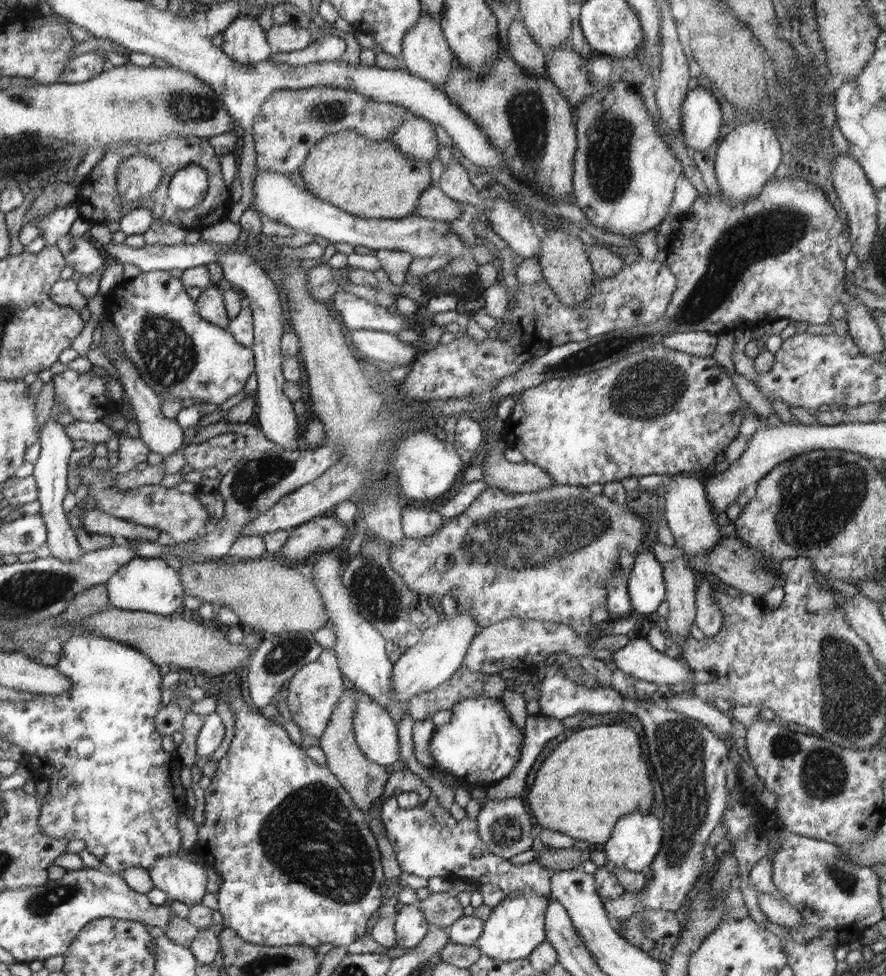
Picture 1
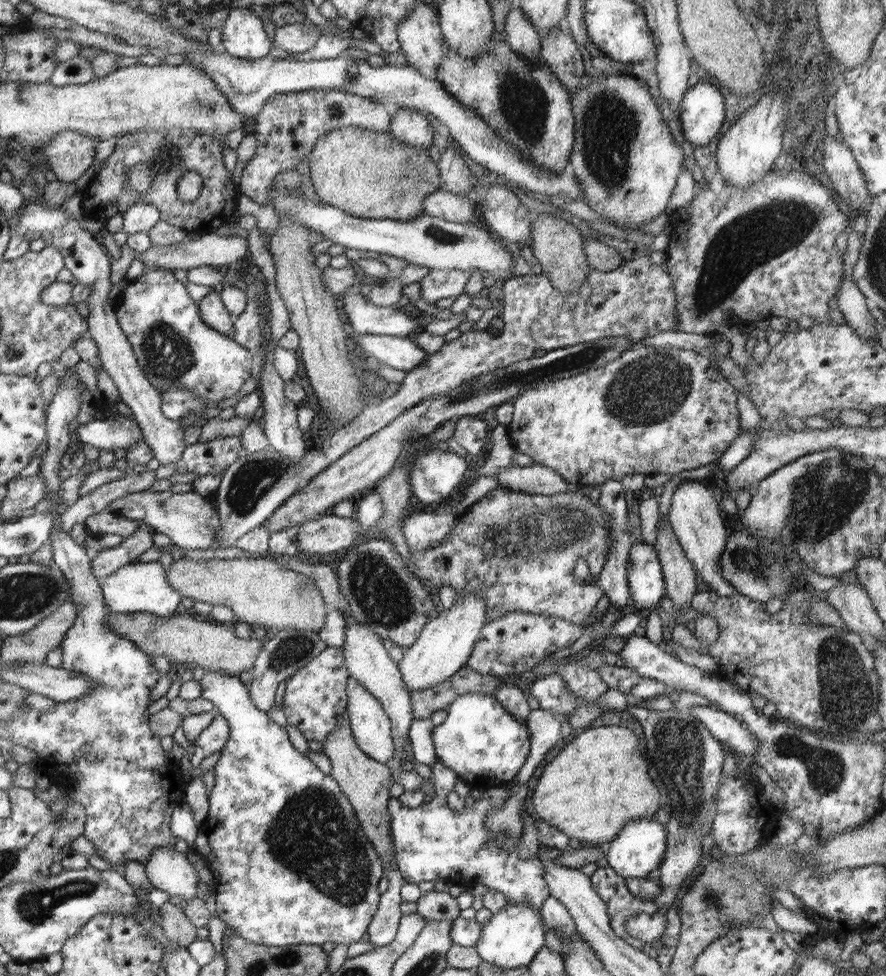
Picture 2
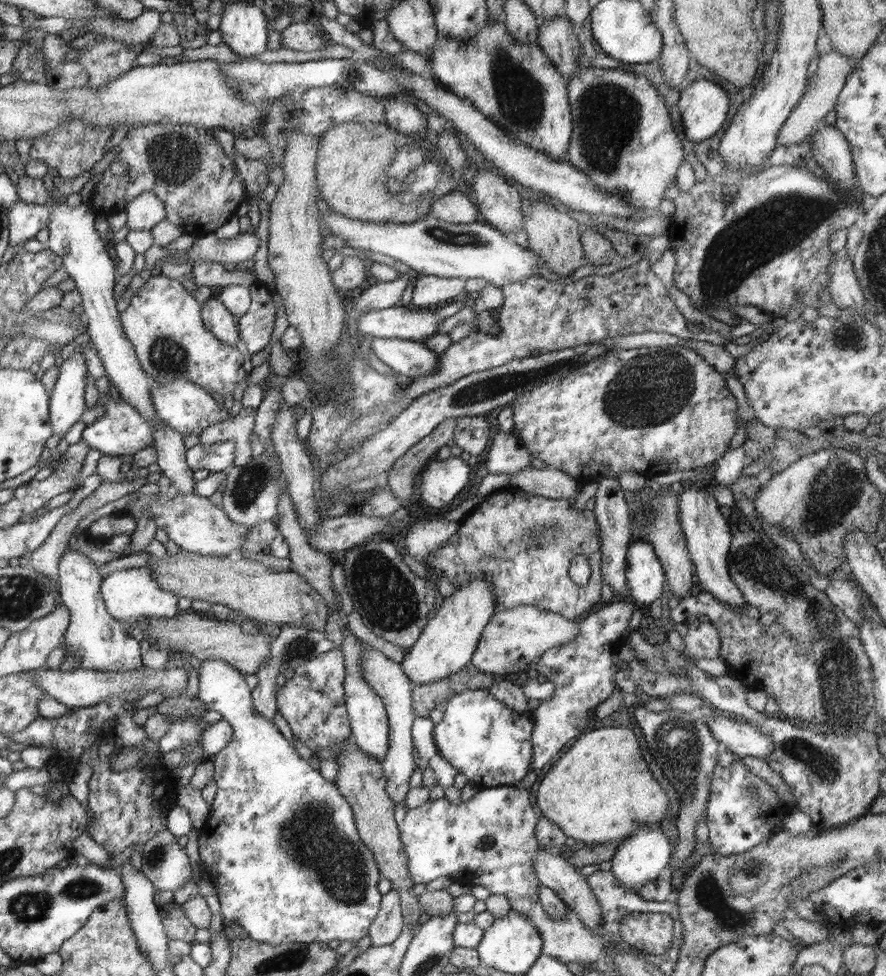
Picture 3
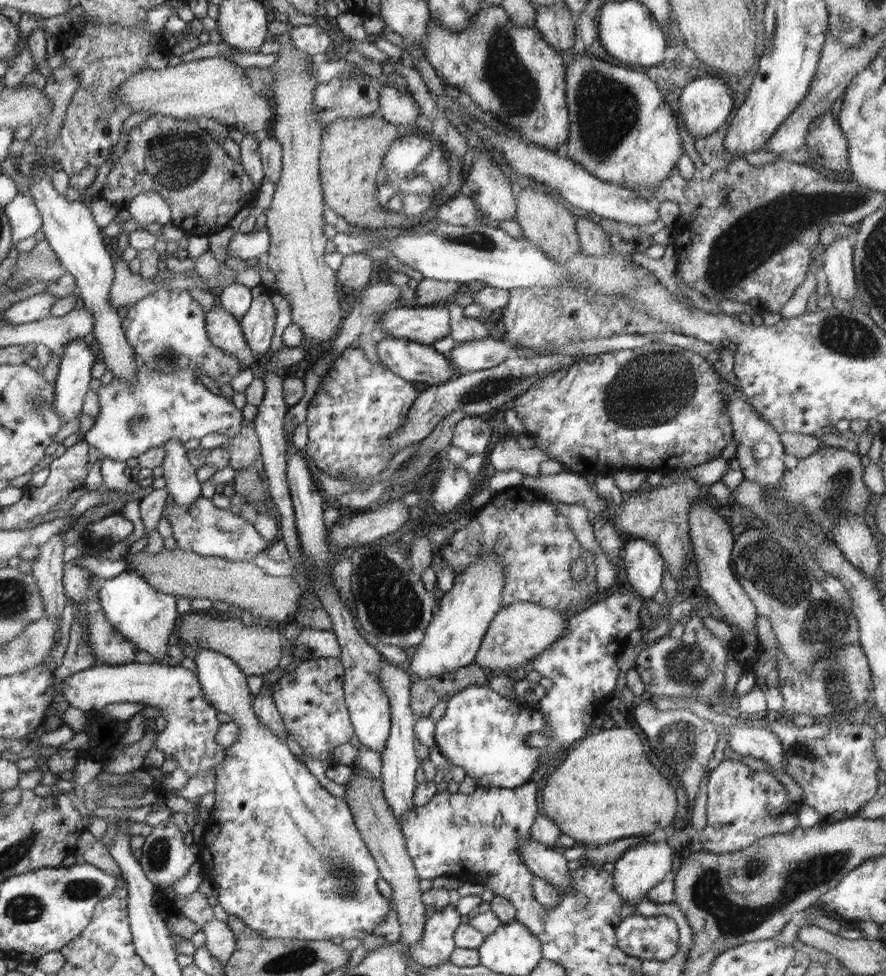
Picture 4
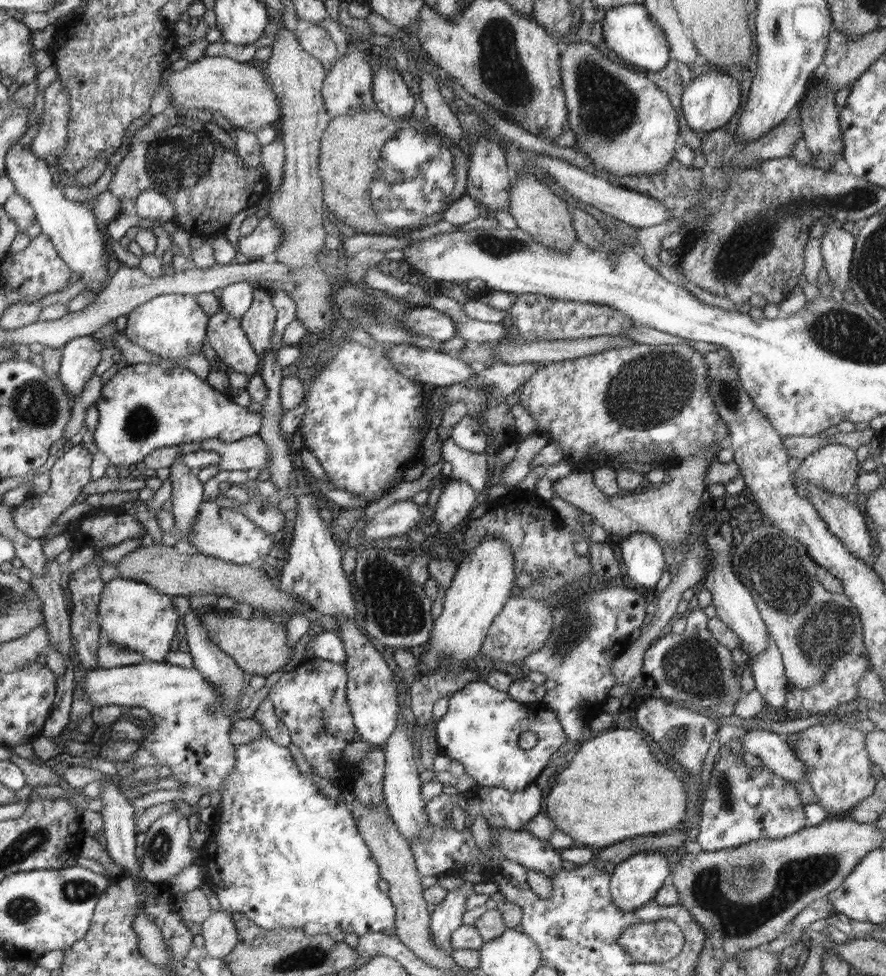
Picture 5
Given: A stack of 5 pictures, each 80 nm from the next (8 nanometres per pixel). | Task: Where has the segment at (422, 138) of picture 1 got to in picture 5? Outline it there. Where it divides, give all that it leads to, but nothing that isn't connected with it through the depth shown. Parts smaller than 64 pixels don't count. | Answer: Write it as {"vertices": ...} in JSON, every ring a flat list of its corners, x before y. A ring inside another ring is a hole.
{"vertices":[[382,56,380,66,373,71,373,97,377,109,392,119,408,119,414,108,414,94,396,71,388,69,389,58]]}

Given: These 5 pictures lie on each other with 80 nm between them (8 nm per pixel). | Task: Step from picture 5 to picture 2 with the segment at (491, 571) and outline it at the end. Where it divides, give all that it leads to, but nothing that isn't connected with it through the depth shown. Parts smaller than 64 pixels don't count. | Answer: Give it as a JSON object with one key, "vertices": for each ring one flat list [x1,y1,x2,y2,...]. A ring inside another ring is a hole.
{"vertices":[[470,593,466,597,457,596,450,609,438,608,416,642,405,649,400,662,402,680,411,693,441,684,467,666,470,653,486,624,486,612,486,603,478,593]]}

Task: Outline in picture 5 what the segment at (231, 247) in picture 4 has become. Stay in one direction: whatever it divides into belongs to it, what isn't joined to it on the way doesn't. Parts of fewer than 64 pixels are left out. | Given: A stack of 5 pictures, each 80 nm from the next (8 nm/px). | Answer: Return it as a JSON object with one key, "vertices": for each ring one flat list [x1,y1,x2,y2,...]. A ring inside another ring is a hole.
{"vertices":[[267,216,252,233,241,236,238,240,237,254,244,255,250,260,275,252,283,241,281,228]]}

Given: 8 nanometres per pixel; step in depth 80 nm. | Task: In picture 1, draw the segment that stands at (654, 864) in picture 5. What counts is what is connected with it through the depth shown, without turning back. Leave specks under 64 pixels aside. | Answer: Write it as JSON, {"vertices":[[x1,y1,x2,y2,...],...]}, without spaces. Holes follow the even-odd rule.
{"vertices":[[632,812,618,820,614,826,611,837,604,844,607,864,618,865,634,872,642,872,652,864,658,854,663,837,663,822,652,813]]}

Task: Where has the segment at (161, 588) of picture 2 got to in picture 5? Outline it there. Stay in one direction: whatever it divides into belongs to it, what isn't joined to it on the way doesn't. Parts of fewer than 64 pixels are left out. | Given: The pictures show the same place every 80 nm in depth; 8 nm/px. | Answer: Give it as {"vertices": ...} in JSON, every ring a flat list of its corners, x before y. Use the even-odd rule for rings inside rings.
{"vertices":[[116,577,105,582,97,612,101,623,100,645,116,643,124,649,144,655,146,661,165,661,180,618,172,606,172,597,156,592,154,587,137,579]]}

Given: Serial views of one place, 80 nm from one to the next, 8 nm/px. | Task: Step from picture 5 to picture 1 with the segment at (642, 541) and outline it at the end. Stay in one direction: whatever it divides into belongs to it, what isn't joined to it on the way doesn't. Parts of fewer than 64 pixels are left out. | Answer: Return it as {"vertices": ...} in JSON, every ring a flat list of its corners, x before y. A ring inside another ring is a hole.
{"vertices":[[646,548,638,553,628,575,627,587,633,612,642,615,657,612,665,601,666,589,663,567,654,553]]}

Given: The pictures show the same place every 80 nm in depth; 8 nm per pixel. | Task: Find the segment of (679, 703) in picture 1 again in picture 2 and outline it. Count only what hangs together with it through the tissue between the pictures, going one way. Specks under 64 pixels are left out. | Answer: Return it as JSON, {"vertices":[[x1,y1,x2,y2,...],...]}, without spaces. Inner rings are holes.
{"vertices":[[694,706,687,709,694,717,696,717,700,722,705,724,705,727,718,739,722,744,734,748,736,752,741,756,742,754,756,754,757,749,757,738,755,734,747,729,747,726,727,712,721,711,714,706]]}

